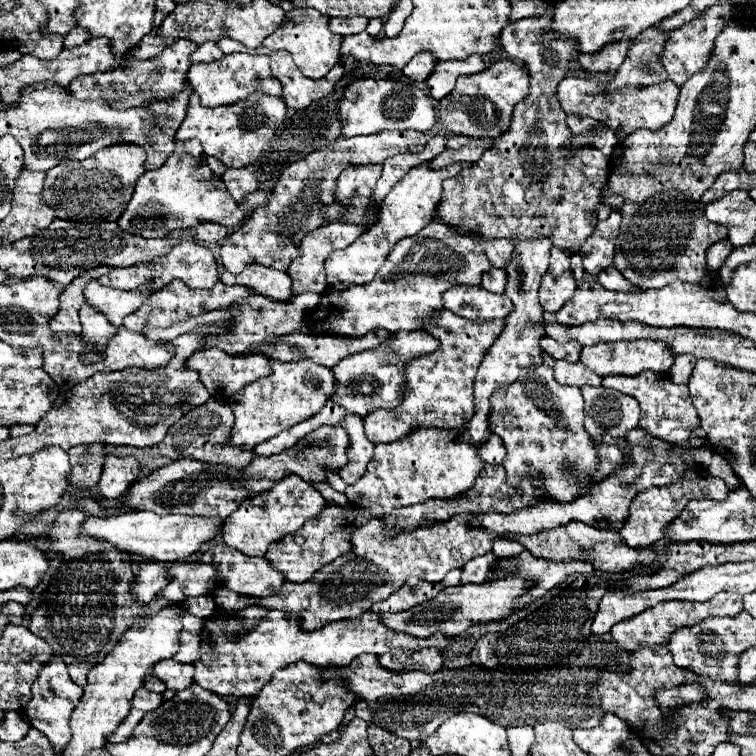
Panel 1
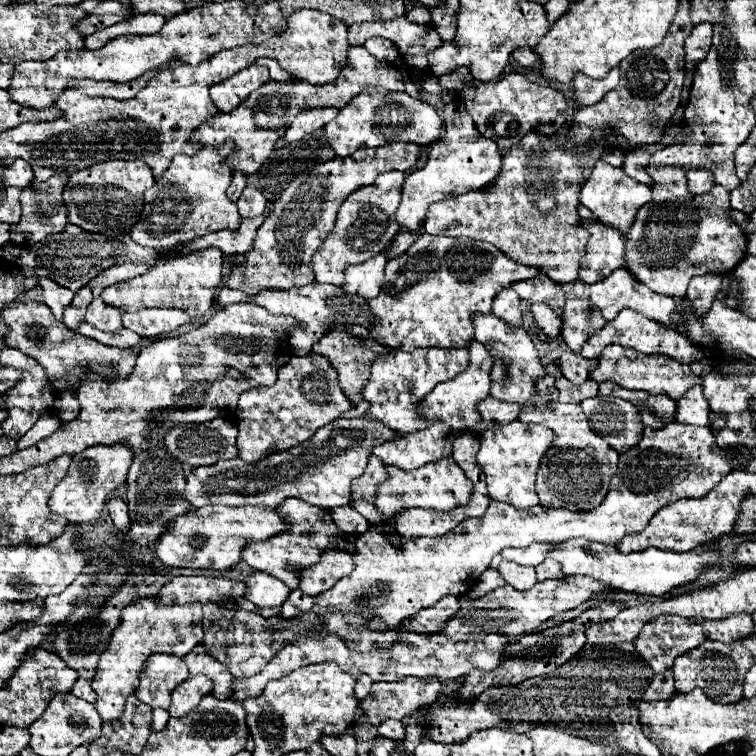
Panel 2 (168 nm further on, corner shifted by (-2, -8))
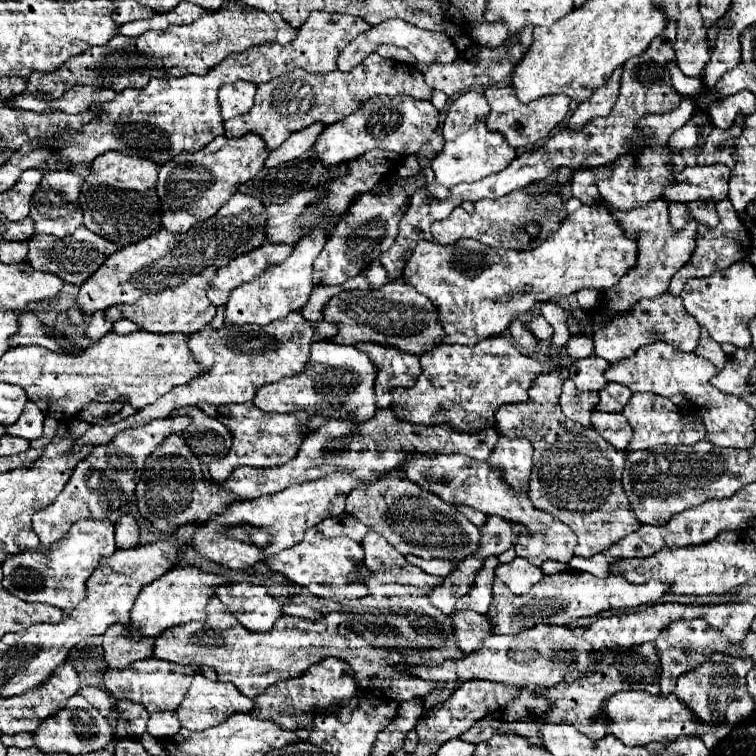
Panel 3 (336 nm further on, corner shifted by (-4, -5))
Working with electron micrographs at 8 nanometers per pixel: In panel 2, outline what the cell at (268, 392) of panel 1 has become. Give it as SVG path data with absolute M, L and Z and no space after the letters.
M314 352L308 356L292 356L290 362L278 370L278 382L274 386L252 388L240 396L234 412L238 427L238 456L254 464L272 452L302 444L314 436L318 428L340 418L342 412L352 406L354 404L350 404L350 398L340 388L338 372L330 360Z

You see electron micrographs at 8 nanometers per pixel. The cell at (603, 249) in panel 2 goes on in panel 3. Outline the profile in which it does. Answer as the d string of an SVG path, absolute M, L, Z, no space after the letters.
M580 205L562 227L532 251L494 249L476 239L452 245L420 241L406 261L400 279L420 289L438 309L446 345L476 345L506 331L512 317L532 309L538 301L558 301L578 289L610 289L636 263L636 241L616 225L602 205Z

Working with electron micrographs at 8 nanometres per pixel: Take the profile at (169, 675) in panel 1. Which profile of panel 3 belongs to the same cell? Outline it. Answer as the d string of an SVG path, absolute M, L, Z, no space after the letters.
M196 673L190 691L186 693L186 697L176 713L178 713L182 727L186 727L190 731L204 731L204 729L208 729L208 725L216 725L216 723L224 721L224 717L228 717L228 713L236 713L236 711L250 713L252 709L254 709L254 701L244 697L232 683L212 681L206 675Z

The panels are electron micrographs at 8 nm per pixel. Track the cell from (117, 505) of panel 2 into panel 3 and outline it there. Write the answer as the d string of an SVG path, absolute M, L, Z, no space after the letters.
M122 515L116 521L116 545L118 545L118 549L136 547L138 539L140 539L138 535L140 535L140 529L138 529L138 523L132 515Z

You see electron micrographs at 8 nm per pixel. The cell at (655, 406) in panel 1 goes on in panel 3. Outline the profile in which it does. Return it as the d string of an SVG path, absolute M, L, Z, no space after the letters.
M606 383L604 389L600 391L600 403L596 405L596 409L620 411L620 409L624 409L626 401L630 401L630 397L632 397L632 391L626 385Z

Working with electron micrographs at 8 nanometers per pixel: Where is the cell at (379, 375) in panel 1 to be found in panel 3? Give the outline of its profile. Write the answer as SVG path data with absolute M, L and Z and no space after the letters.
M496 335L472 347L438 345L420 355L420 369L422 373L412 387L392 389L396 417L420 425L448 423L454 431L478 433L480 429L496 427L496 411L502 405L526 401L532 377L550 369L550 365L522 355L512 339Z

